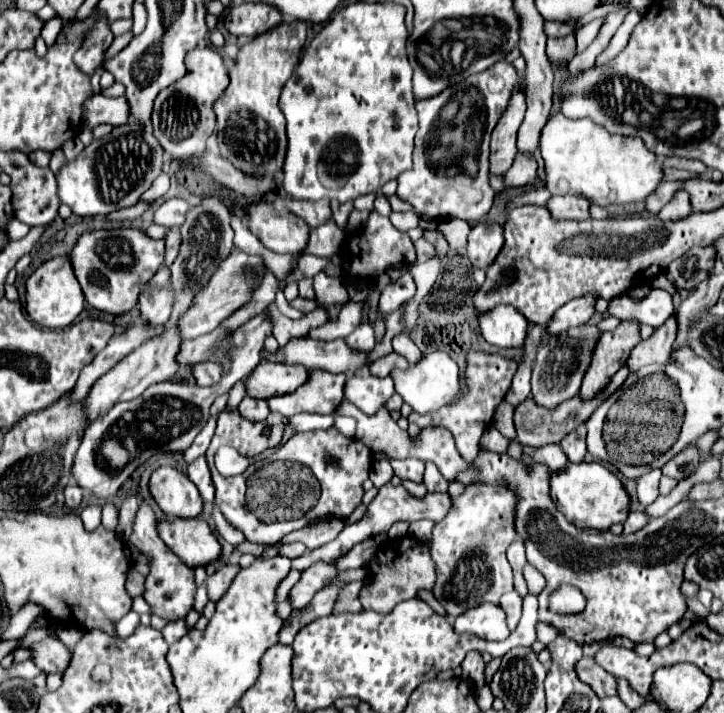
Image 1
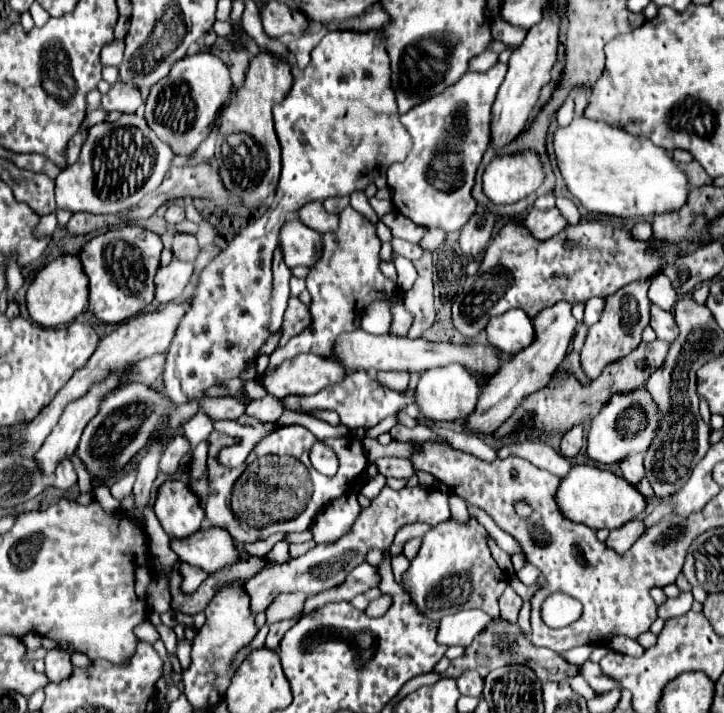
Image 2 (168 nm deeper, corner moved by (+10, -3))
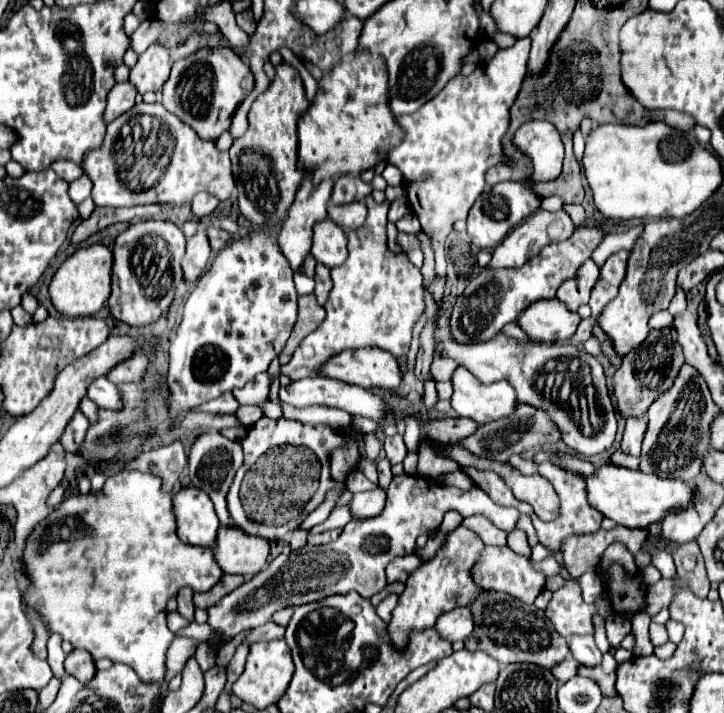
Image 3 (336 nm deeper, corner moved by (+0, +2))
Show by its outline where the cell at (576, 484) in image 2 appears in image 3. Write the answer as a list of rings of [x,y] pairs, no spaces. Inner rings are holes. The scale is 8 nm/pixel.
[[[603,465],[595,475],[587,477],[589,503],[599,509],[605,517],[629,529],[647,529],[651,523],[661,521],[665,515],[675,511],[685,511],[695,495],[695,485],[683,483],[679,479],[659,479],[657,475],[645,475],[641,471]]]

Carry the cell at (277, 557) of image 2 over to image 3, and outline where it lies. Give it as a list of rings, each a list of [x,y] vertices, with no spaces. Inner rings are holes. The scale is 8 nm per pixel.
[[[345,503],[345,505],[337,507],[337,509],[327,517],[325,523],[313,527],[311,533],[319,533],[319,531],[327,531],[327,529],[343,529],[349,521],[351,521],[351,509],[349,509],[347,503]]]

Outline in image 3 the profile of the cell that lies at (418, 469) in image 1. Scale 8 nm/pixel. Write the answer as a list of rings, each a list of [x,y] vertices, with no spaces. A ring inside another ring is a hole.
[[[395,435],[395,437],[387,437],[387,441],[383,443],[385,447],[385,453],[387,453],[387,459],[391,461],[391,465],[395,463],[401,463],[407,455],[407,447],[403,443],[403,437],[401,435]]]

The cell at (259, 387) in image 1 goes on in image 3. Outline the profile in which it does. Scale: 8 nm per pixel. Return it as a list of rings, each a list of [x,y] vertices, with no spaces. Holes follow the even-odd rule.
[[[375,347],[343,351],[321,369],[323,377],[333,377],[359,387],[397,389],[403,381],[399,361],[389,351]]]

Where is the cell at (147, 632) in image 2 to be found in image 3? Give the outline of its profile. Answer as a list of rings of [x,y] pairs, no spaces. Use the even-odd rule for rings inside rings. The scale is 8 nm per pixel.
[[[193,621],[189,627],[185,627],[185,629],[177,631],[177,635],[193,637],[193,639],[197,639],[197,641],[207,641],[207,639],[211,639],[211,637],[213,637],[213,629],[211,629],[207,623],[203,623],[203,625],[197,625],[197,623]]]

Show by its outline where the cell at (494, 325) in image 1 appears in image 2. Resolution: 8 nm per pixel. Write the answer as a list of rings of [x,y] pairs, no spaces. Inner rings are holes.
[[[509,310],[501,316],[489,320],[487,328],[487,342],[493,344],[505,356],[511,356],[523,348],[527,348],[533,340],[533,322],[523,310]]]

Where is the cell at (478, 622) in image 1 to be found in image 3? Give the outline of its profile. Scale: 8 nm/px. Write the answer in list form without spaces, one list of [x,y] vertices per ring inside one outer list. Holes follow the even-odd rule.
[[[467,607],[451,609],[443,615],[439,615],[439,621],[435,623],[435,631],[445,641],[463,641],[473,631],[473,615]]]

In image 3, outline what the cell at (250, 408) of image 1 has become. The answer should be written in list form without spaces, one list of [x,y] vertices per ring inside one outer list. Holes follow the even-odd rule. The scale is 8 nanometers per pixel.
[[[223,393],[219,399],[211,399],[207,403],[203,403],[203,407],[199,407],[201,411],[207,413],[235,413],[239,407],[239,403],[235,401],[235,397],[231,393]]]

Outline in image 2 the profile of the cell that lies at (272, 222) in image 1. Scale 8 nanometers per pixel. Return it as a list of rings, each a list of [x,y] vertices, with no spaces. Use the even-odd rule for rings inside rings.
[[[291,218],[281,228],[279,250],[289,268],[311,266],[321,252],[321,234],[307,228],[299,218]]]

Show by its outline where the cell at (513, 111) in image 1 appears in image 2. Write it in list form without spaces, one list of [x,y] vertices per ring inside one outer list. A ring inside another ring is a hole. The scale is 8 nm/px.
[[[547,10],[545,18],[529,28],[527,38],[523,44],[511,54],[509,60],[509,72],[499,88],[497,100],[491,110],[491,146],[495,150],[507,146],[511,140],[517,138],[517,134],[523,130],[535,102],[539,96],[539,90],[551,80],[551,68],[557,60],[557,34],[559,34],[559,14],[555,10]]]

